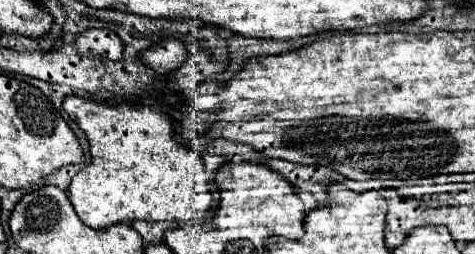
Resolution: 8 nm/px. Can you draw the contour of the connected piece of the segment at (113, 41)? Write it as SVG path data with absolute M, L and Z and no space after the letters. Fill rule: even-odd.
M86 31L88 47L92 51L104 51L104 55L112 61L122 59L122 41L116 35L110 35L110 31Z

